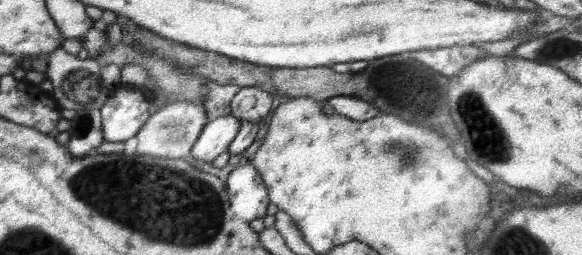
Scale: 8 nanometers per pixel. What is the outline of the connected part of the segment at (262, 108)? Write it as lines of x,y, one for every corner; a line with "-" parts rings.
256,86
241,87
230,102
231,114
258,123
272,110
273,94

